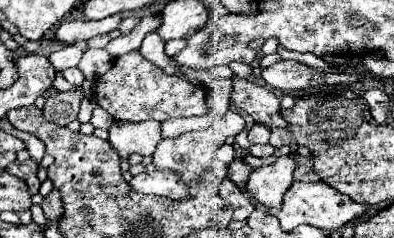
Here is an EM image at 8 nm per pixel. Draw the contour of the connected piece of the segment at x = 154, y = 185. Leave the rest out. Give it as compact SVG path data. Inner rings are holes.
M152 171L152 173L140 173L134 175L130 181L132 189L140 193L152 193L162 195L170 199L186 199L190 187L180 179L174 171Z

